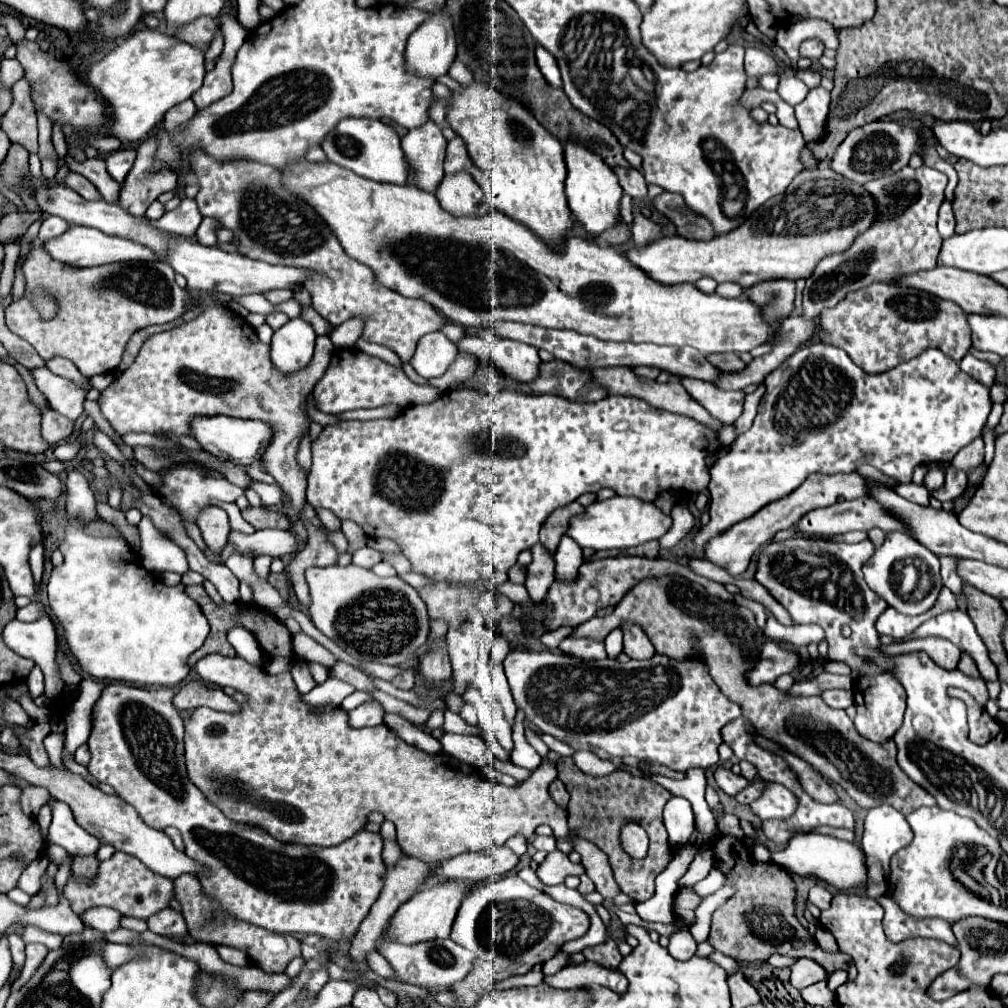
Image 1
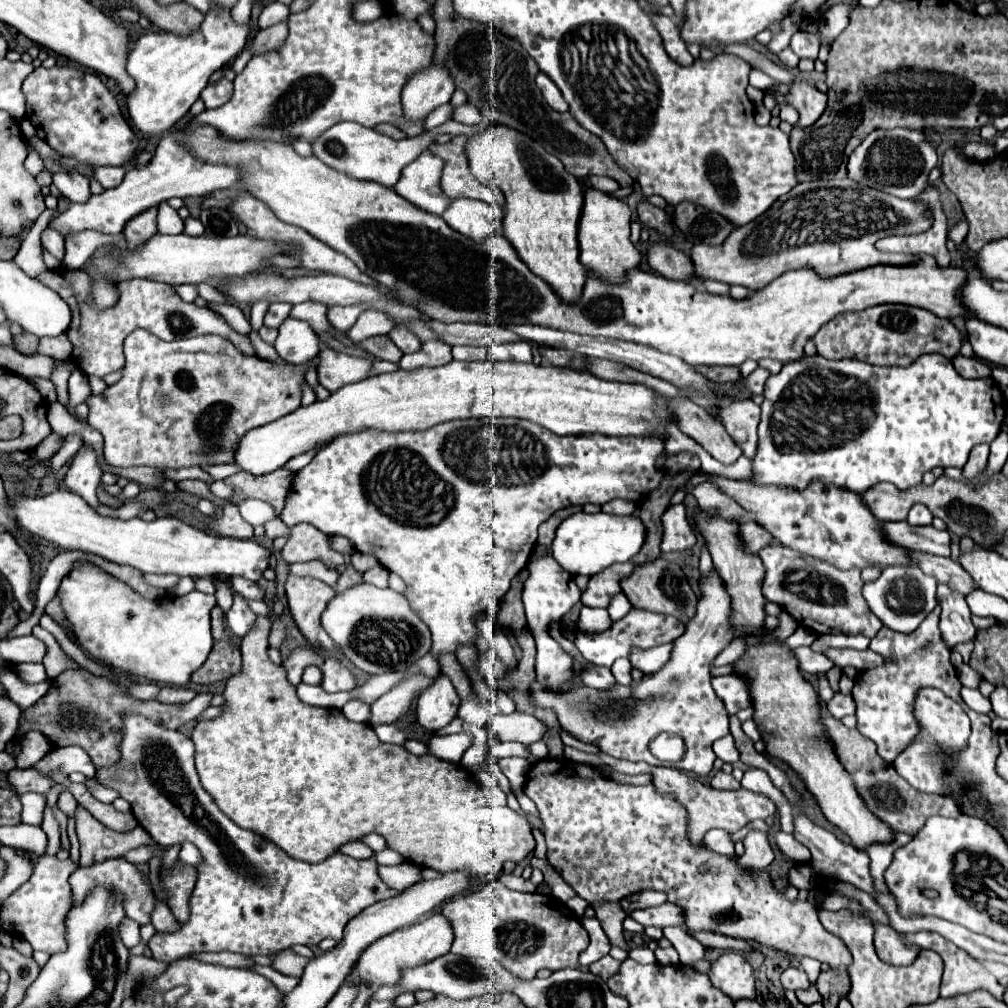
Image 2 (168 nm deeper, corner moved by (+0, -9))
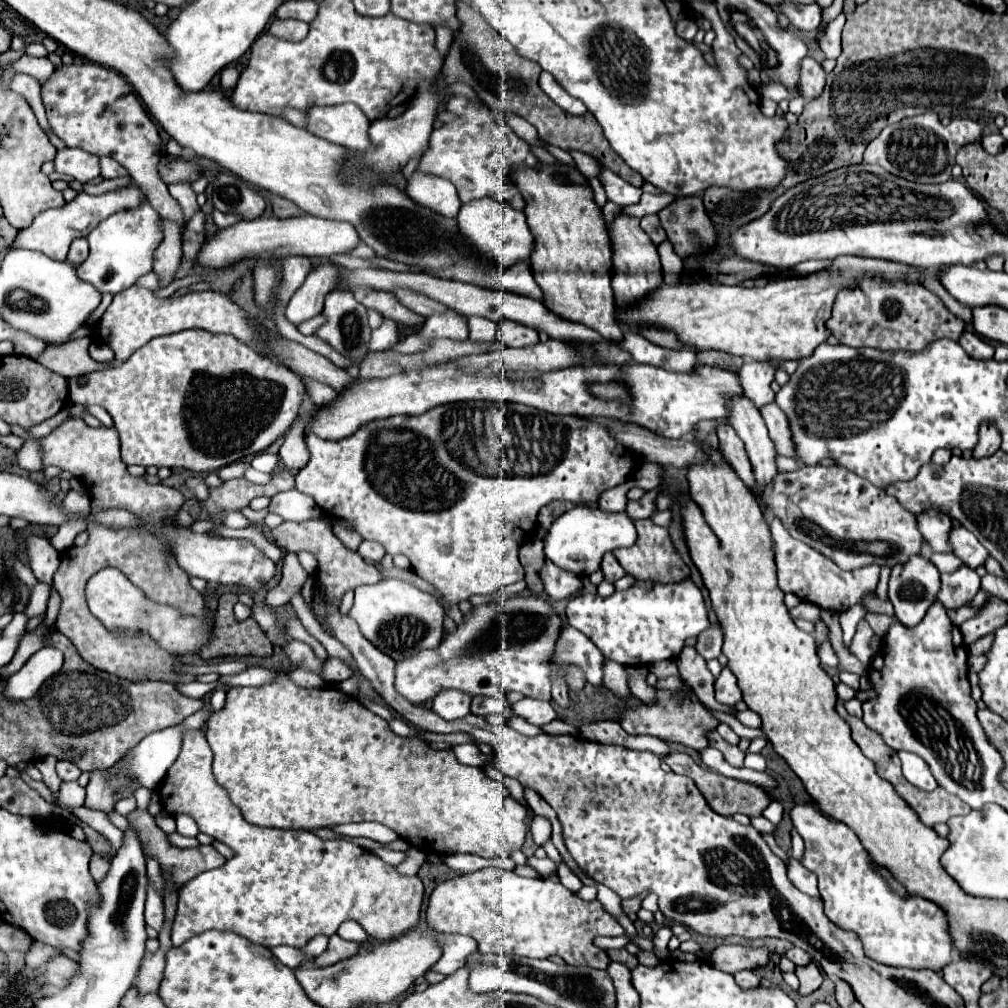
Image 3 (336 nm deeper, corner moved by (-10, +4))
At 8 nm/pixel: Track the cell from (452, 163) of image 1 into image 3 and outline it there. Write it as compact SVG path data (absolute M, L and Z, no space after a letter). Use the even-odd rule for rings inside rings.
M452 95L446 103L446 109L456 113L458 119L432 131L430 149L426 151L426 155L422 155L420 169L424 173L450 179L456 185L462 203L482 197L494 197L502 203L508 203L510 207L524 209L524 199L510 181L510 171L514 165L538 167L538 159L530 153L528 143L520 139L514 131L512 137L490 139L498 123L490 117L490 109L484 103L472 103L468 97Z

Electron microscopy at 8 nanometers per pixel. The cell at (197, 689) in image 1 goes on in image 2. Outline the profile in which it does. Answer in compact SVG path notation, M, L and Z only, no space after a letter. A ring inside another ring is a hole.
M66 670L52 680L50 690L20 716L18 732L26 734L36 730L46 736L50 744L56 746L80 746L92 758L96 770L108 768L120 760L118 742L122 742L122 716L126 712L138 712L150 720L156 720L160 726L176 730L190 720L198 720L198 716L210 706L212 694L198 694L188 704L162 704L156 700L144 702L130 696L122 686L116 686L104 678L96 678L90 672L82 670Z

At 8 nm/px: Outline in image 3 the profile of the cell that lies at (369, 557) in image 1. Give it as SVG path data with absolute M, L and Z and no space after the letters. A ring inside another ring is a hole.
M362 541L362 545L358 547L358 553L366 561L382 561L382 557L386 555L384 547L380 543L374 543L374 541Z

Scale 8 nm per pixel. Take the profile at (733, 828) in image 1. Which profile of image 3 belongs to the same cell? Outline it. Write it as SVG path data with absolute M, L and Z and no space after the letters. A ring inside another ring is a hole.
M672 751L664 757L664 763L678 775L686 775L690 779L694 779L696 787L702 791L702 795L706 797L708 805L712 811L716 811L718 815L724 815L724 817L732 817L736 813L742 813L742 815L748 815L748 817L760 817L762 811L770 805L772 797L762 789L762 787L756 787L752 783L742 783L738 779L730 779L730 777L724 777L716 771L710 771L708 767L702 767L698 765L690 755L686 753L678 753L678 751Z

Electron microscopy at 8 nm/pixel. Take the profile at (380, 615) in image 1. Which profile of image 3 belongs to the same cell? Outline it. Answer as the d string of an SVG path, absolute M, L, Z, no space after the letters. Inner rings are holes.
M382 579L382 581L374 583L374 585L360 585L360 587L356 587L354 593L356 593L354 595L354 605L348 611L348 617L352 617L358 623L362 635L374 647L378 647L382 653L386 653L394 661L402 661L402 659L414 657L414 655L418 655L424 649L436 649L440 645L442 635L444 635L442 621L444 621L446 611L440 607L440 603L436 603L434 595L424 593L424 591L416 589L414 585L410 585L406 581L400 581L400 579Z

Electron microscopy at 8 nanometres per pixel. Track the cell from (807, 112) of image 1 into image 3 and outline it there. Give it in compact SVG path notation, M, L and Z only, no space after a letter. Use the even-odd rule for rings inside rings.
M812 57L802 59L800 63L800 81L798 81L798 93L804 99L816 99L822 95L826 85L826 71L820 63L816 63Z

